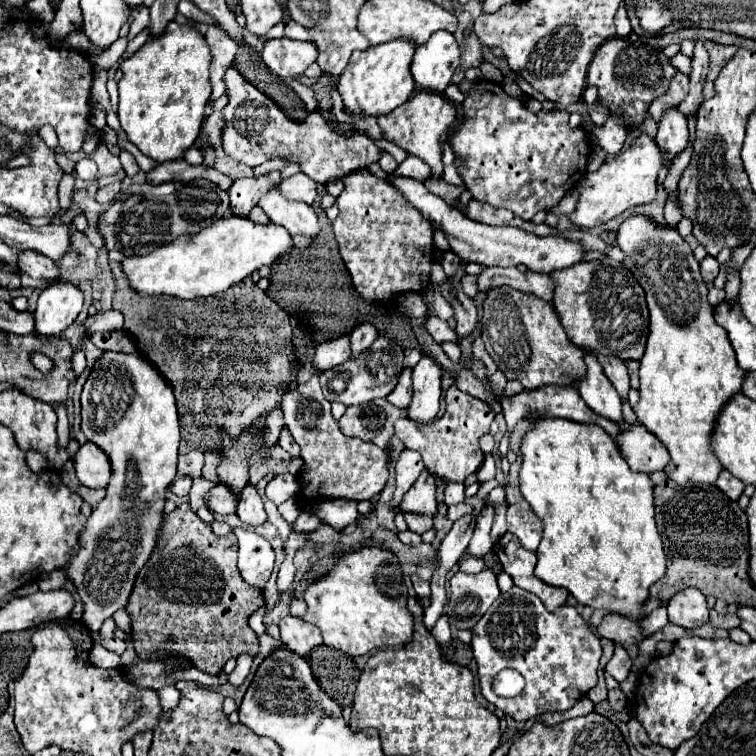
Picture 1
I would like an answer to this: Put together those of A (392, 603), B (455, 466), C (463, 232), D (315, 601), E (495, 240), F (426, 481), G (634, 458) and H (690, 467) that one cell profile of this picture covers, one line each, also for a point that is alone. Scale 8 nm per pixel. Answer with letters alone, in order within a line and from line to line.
A D
B
C E
F
G
H

